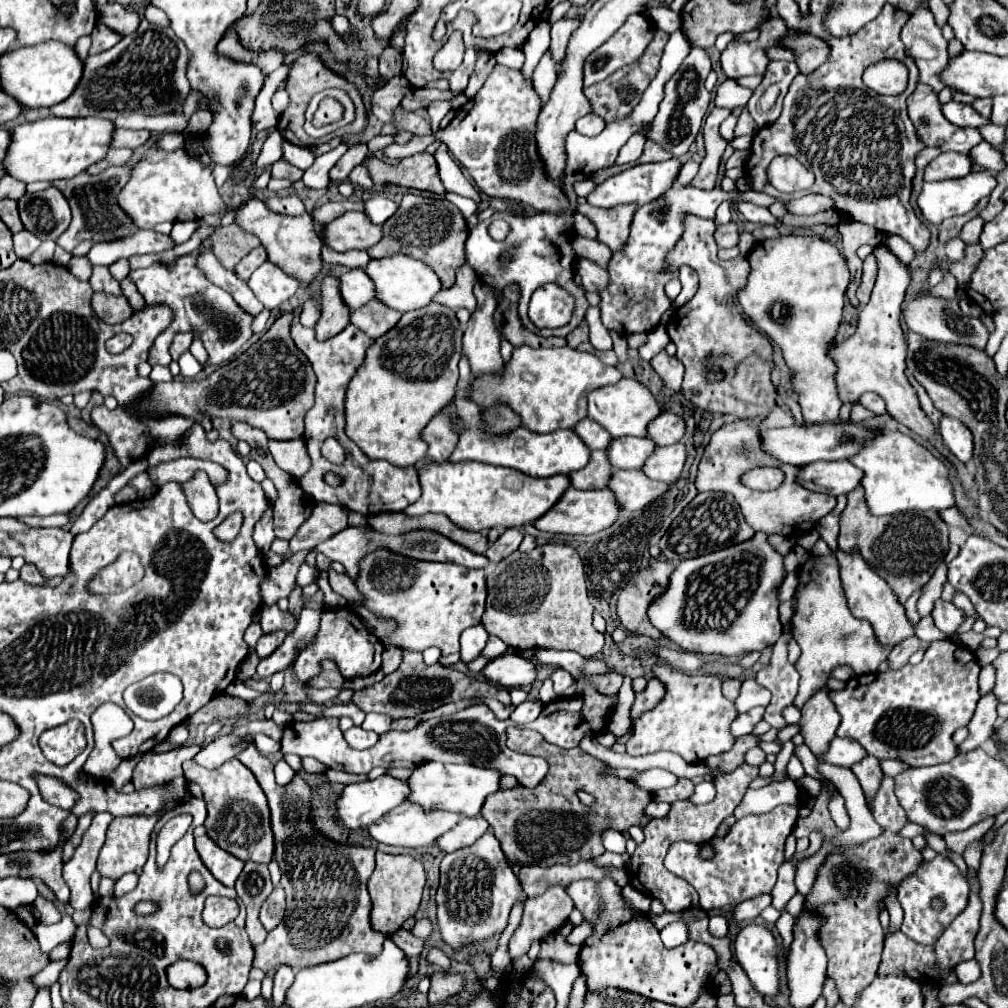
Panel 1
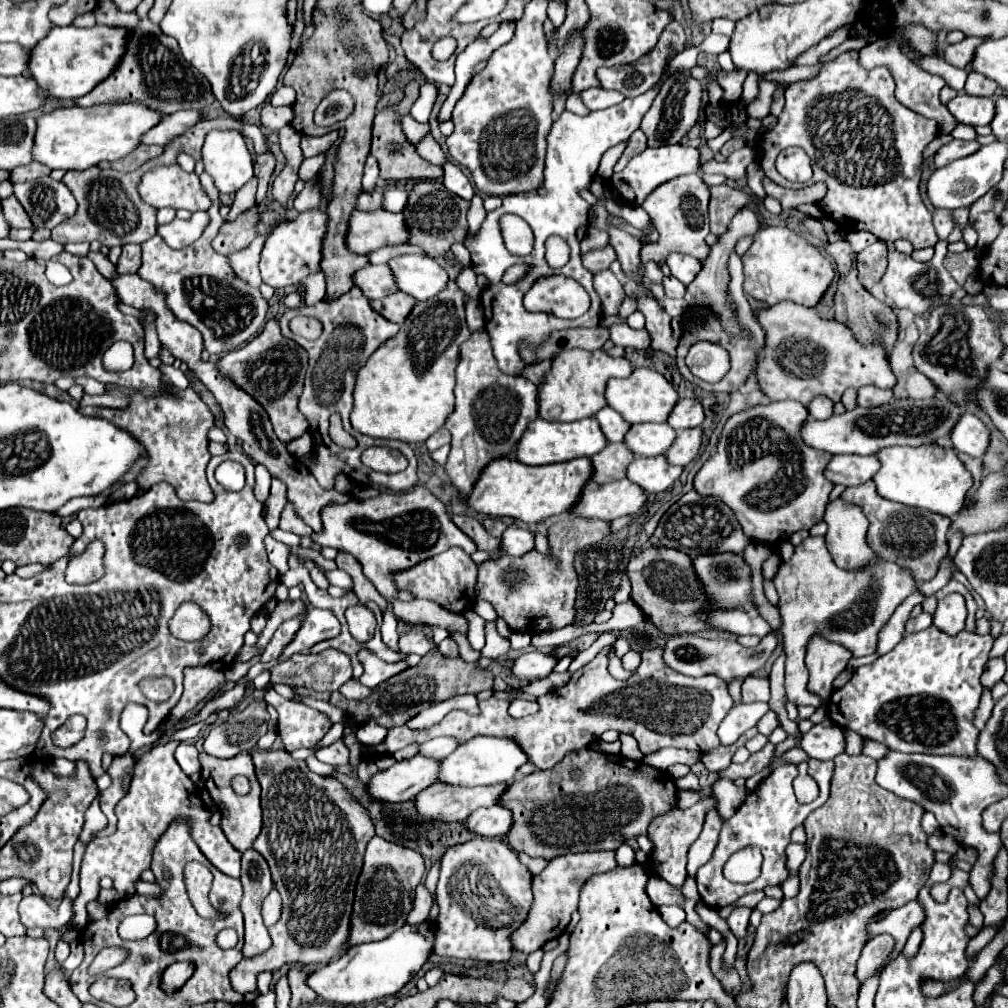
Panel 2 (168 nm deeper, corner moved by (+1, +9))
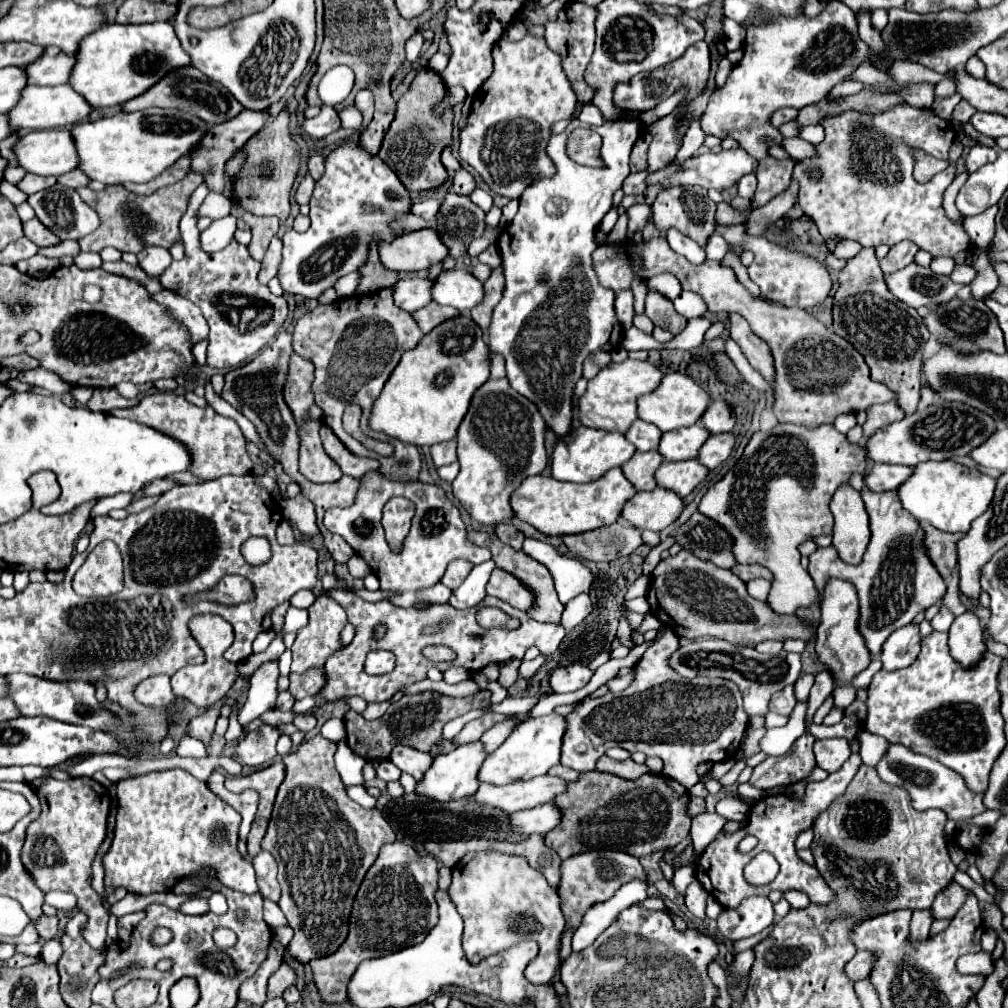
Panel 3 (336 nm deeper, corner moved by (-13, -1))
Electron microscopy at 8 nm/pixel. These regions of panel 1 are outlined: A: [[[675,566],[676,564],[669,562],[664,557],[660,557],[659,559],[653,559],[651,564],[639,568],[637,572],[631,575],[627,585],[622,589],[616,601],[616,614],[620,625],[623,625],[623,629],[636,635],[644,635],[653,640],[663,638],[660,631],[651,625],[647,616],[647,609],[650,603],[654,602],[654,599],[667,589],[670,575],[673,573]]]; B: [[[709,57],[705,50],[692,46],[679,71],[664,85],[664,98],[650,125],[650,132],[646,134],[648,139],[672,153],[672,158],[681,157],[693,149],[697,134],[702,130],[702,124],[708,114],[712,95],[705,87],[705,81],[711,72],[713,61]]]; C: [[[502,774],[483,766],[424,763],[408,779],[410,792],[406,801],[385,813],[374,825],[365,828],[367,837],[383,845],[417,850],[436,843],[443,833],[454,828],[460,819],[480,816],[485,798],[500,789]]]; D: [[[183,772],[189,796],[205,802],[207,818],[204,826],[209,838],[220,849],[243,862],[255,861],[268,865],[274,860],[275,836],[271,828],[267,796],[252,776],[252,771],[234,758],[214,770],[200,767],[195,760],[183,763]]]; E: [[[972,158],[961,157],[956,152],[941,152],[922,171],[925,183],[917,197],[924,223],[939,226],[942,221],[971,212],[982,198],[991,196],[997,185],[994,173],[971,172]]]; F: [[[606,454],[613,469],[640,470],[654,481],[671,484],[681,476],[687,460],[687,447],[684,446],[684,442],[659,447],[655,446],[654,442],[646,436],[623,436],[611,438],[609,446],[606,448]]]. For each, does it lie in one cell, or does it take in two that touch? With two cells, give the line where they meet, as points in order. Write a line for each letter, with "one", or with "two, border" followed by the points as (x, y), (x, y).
A: one
B: one
C: two, border (406, 801), (413, 802), (427, 812), (433, 809), (444, 809), (457, 812), (462, 817)
D: one
E: two, border (970, 172), (958, 178), (925, 182)
F: two, border (655, 446), (646, 458), (640, 469)

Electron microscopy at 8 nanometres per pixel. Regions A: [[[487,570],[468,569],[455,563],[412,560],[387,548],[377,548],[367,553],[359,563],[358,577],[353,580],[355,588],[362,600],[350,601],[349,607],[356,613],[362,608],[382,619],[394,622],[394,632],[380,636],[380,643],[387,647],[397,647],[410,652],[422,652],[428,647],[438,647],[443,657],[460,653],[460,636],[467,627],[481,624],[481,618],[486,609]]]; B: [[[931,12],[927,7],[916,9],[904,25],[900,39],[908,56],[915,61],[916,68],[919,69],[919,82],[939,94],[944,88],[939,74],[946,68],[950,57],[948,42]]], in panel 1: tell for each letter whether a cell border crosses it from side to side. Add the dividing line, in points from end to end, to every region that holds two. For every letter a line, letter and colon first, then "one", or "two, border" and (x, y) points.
A: one
B: one

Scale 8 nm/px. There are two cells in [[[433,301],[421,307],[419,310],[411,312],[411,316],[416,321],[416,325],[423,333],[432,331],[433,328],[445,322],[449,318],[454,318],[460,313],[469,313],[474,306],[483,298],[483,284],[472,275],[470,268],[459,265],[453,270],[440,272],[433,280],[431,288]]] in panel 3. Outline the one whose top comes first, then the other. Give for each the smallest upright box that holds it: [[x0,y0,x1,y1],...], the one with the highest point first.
[[431,265,483,313],[411,301,460,333]]

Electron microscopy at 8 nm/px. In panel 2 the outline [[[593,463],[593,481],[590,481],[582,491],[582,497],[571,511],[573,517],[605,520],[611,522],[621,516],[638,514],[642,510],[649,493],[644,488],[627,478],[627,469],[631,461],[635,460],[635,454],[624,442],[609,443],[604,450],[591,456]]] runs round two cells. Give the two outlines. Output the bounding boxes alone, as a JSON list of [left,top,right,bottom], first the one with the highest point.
[[591,442,635,484],[571,477,649,522]]

